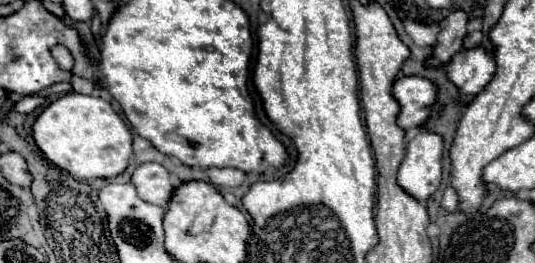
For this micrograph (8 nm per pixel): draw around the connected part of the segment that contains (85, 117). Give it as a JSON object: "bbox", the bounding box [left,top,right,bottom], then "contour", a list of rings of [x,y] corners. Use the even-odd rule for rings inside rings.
{"bbox":[33,93,133,179],"contour":[[[67,93],[45,107],[33,123],[33,139],[49,161],[75,179],[117,177],[127,169],[133,153],[131,131],[111,103],[81,93]]]}

